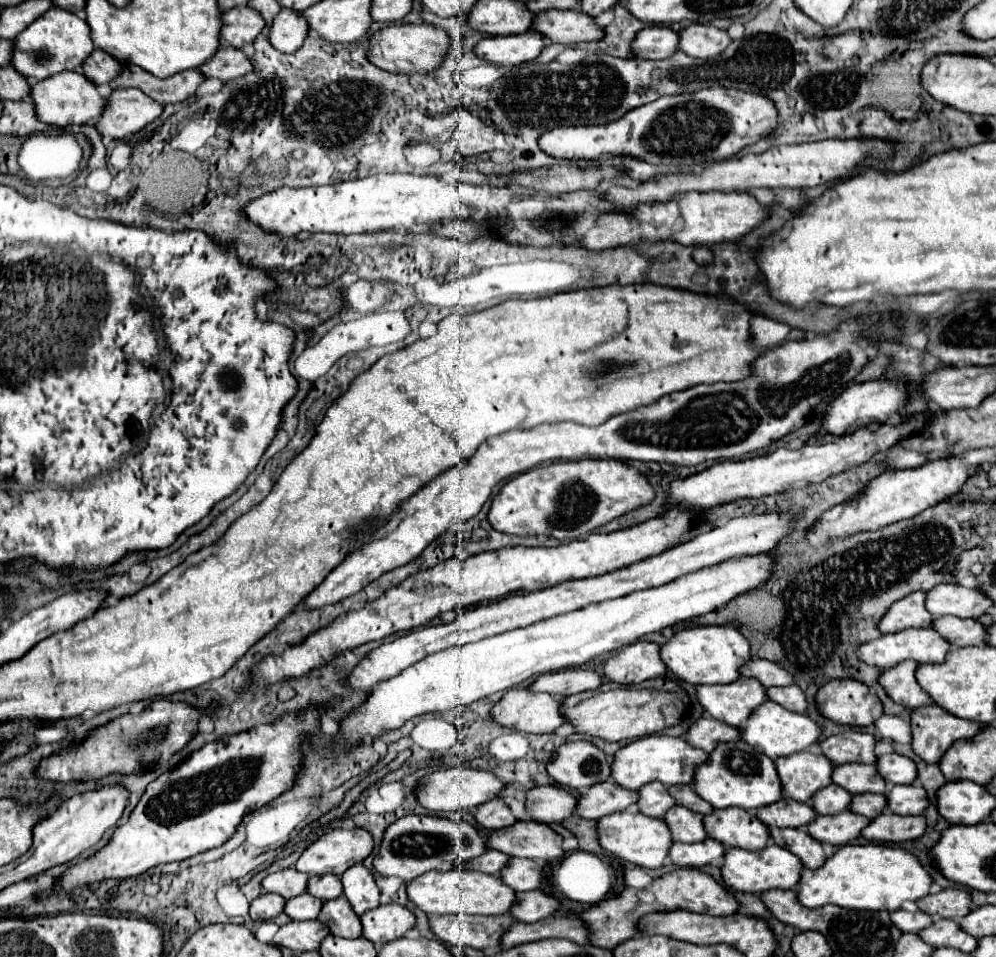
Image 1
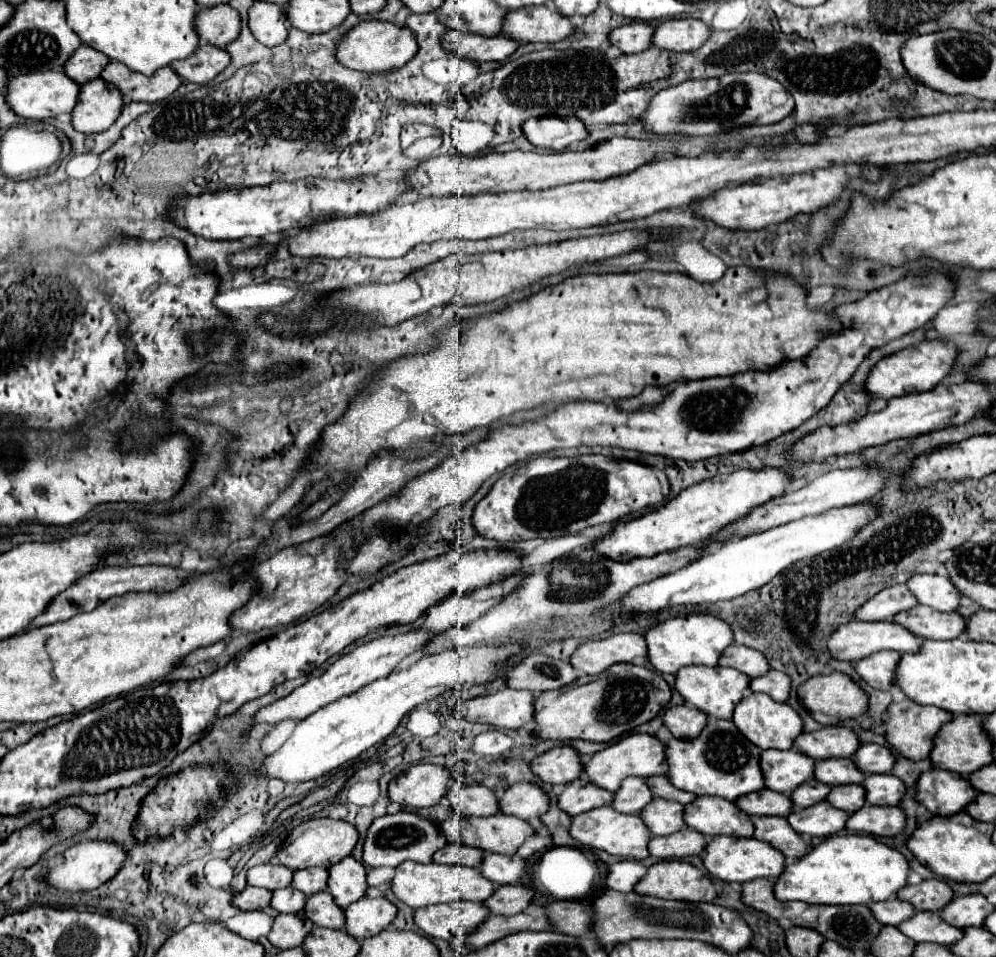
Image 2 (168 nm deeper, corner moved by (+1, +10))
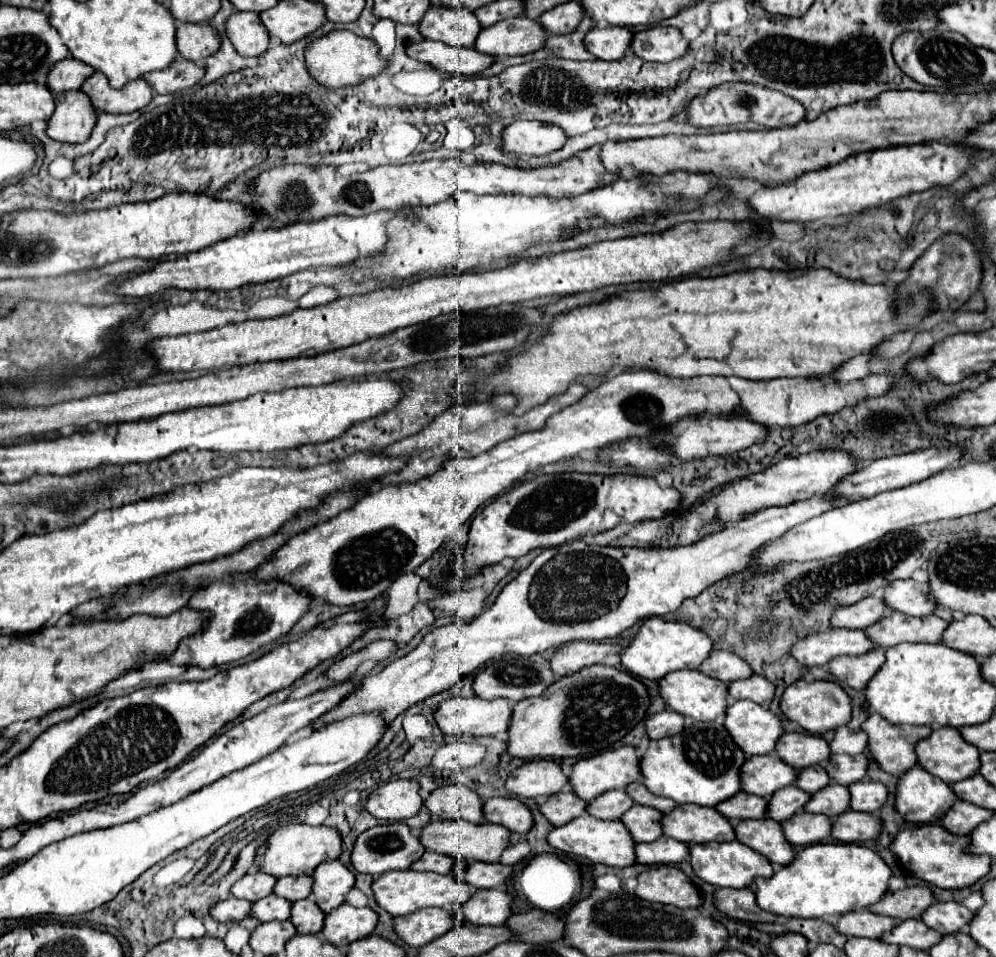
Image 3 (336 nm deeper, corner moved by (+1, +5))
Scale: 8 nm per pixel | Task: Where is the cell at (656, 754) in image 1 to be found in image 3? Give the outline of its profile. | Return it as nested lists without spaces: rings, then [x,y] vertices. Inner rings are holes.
[[[621,746],[615,750],[605,750],[601,754],[589,756],[579,760],[573,766],[573,772],[569,776],[569,784],[573,788],[573,792],[577,792],[577,796],[581,796],[581,800],[591,802],[593,798],[597,798],[603,792],[615,790],[615,788],[625,788],[631,782],[641,780],[641,770],[639,770],[639,758],[635,754],[633,746]]]

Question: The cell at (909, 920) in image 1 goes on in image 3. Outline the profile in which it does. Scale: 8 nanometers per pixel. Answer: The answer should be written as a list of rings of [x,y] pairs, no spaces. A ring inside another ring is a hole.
[[[869,910],[847,912],[835,924],[835,930],[843,936],[863,936],[863,938],[879,938],[883,932],[895,926],[893,918],[873,914]]]

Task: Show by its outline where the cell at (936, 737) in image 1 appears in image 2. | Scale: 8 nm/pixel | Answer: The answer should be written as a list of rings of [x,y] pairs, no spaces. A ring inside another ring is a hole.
[[[911,699],[901,703],[891,703],[887,721],[887,741],[891,747],[901,751],[905,757],[919,761],[929,755],[933,749],[933,737],[943,723],[951,719],[947,711],[939,707],[921,707]]]

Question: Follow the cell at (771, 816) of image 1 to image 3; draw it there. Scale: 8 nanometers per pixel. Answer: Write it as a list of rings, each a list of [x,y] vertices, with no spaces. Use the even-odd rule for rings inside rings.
[[[739,792],[737,796],[717,804],[715,810],[731,822],[745,820],[745,818],[763,818],[765,810],[767,810],[767,800],[761,796],[755,796],[755,794]]]

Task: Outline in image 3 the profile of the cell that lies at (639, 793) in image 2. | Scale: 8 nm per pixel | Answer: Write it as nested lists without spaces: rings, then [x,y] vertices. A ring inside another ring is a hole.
[[[609,790],[609,792],[597,796],[597,800],[591,800],[589,808],[585,808],[585,812],[589,816],[595,816],[601,820],[619,820],[623,816],[623,812],[627,812],[627,808],[631,808],[633,804],[635,802],[629,800],[625,790]]]

